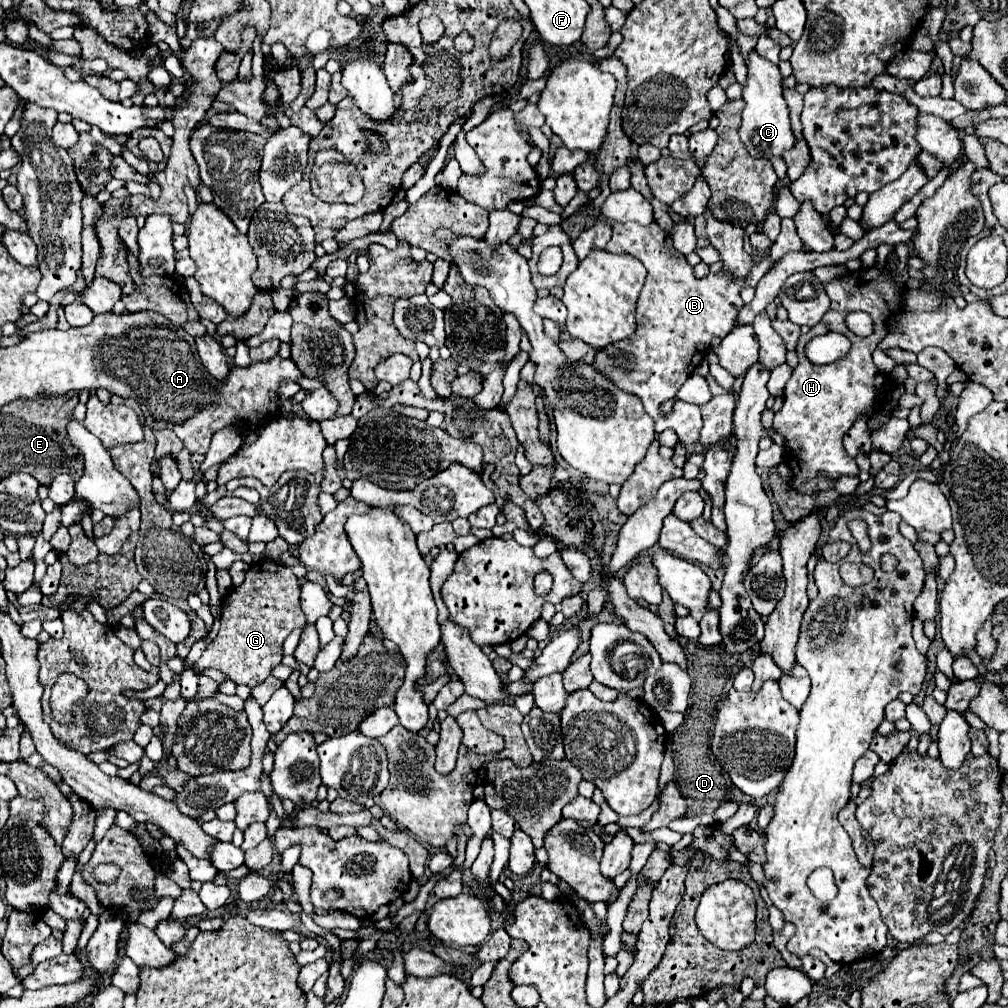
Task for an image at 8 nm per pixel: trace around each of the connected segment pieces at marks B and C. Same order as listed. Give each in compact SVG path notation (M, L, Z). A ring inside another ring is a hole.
M635 222L613 224L613 236L605 248L609 248L609 252L627 252L639 258L649 274L637 300L635 334L629 336L629 340L617 340L617 344L609 344L609 348L599 348L595 356L595 368L617 388L635 394L643 402L645 412L655 420L657 432L673 429L682 444L687 446L697 442L703 448L717 444L723 436L733 432L735 398L731 394L713 396L707 404L695 406L677 400L677 392L705 358L707 350L711 348L711 340L725 338L733 328L733 320L743 308L743 304L739 304L741 288L756 287L769 268L777 264L777 260L771 260L771 246L773 244L765 234L751 234L751 250L759 254L761 260L753 264L745 280L733 280L733 276L729 276L725 270L697 278L693 266L673 248L671 232L663 230L657 222L649 226L639 226ZM669 398L675 400L675 408L669 416L663 416L659 406Z
M755 50L749 54L749 74L747 84L743 86L743 100L745 110L741 114L743 124L739 128L741 142L747 146L753 158L783 158L783 152L789 152L795 144L795 134L789 122L789 106L783 98L783 78L779 68L769 60L761 58Z

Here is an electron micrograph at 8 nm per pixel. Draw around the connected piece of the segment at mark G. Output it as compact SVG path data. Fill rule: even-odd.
M273 560L251 564L245 582L223 598L221 628L203 656L195 662L195 670L217 668L227 674L235 684L245 684L255 688L271 670L283 660L283 642L295 630L305 626L305 614L299 606L299 578L289 566L277 564Z

